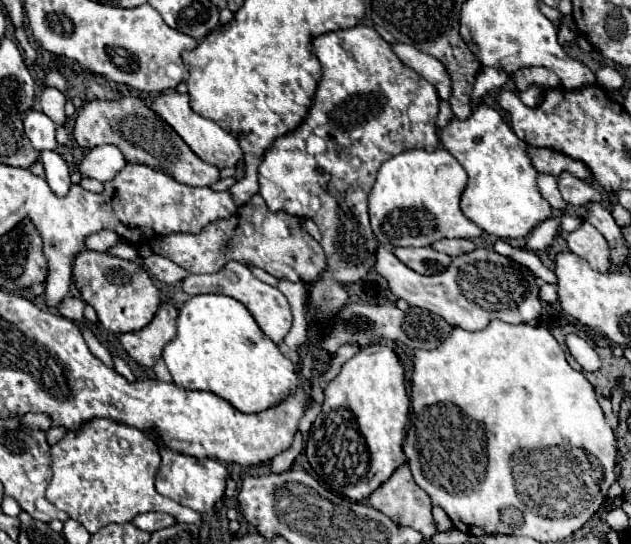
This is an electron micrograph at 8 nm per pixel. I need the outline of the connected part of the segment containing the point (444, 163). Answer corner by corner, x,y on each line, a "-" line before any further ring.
441,147
433,153
413,149
395,155
381,165
377,181
369,193
369,215
375,239
381,245
389,243
393,247
427,247
445,237
481,237
483,231
459,209
465,185
465,169

